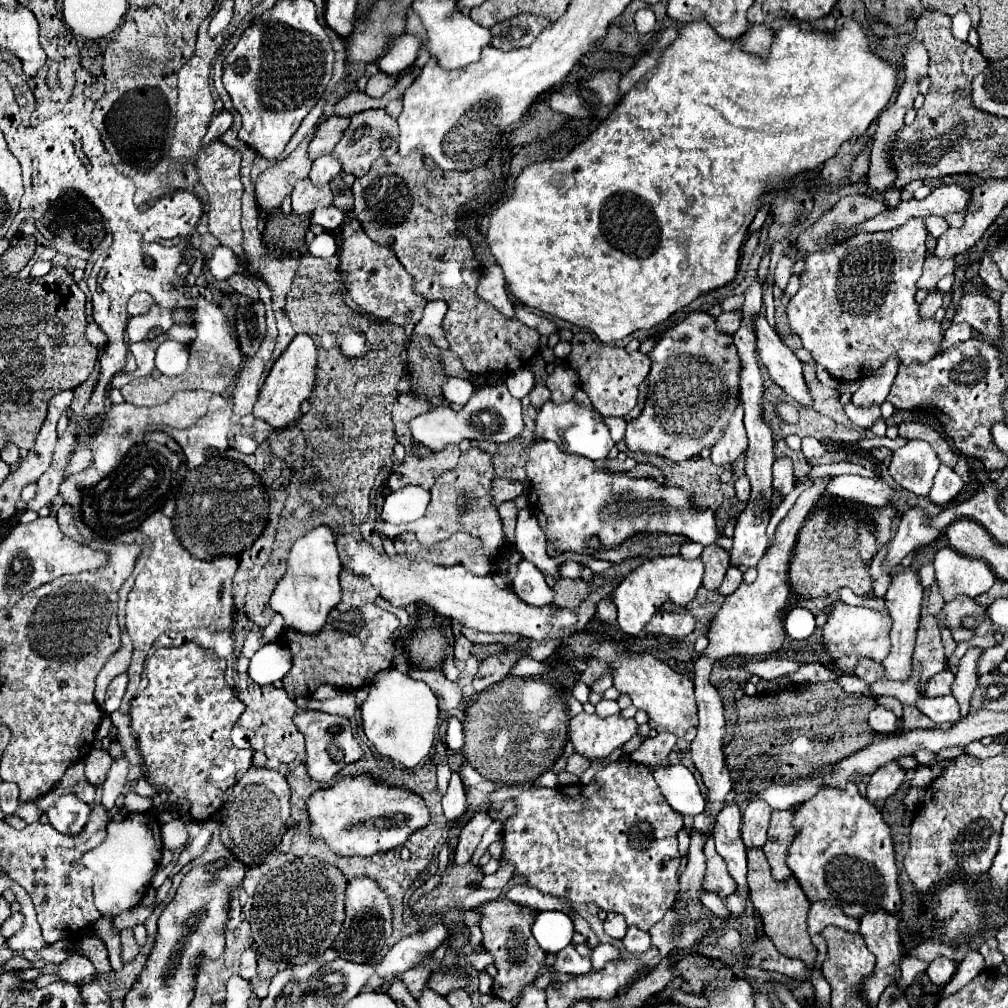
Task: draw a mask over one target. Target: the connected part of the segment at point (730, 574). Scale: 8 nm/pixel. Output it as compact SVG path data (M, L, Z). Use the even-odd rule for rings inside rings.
M730 566L728 572L726 572L726 578L724 578L724 582L722 582L722 586L718 588L718 592L720 592L722 596L728 596L728 594L732 594L740 584L742 584L742 572L740 572L736 566Z

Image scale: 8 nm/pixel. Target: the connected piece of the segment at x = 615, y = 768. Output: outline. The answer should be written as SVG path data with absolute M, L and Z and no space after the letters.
M618 760L610 766L602 768L596 774L596 780L592 784L576 784L576 786L556 786L556 788L526 788L516 798L516 814L504 822L504 860L510 860L516 866L516 874L526 876L526 884L538 888L542 894L550 894L556 898L566 898L570 902L594 902L606 912L618 912L626 916L628 926L638 926L640 930L650 930L656 922L664 918L664 914L672 908L678 892L678 866L680 866L680 852L678 852L678 840L676 834L682 830L682 816L672 810L672 806L666 802L664 794L660 792L654 776L644 764L636 764L632 760Z

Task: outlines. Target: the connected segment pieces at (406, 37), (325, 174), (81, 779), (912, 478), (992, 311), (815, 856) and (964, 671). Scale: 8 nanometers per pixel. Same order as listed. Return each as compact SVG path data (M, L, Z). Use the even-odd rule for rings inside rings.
M400 34L394 40L394 46L386 52L386 56L382 56L378 60L378 68L386 74L392 74L392 76L406 72L414 64L420 44L422 44L420 38L410 36L410 34Z
M332 154L328 156L320 156L320 160L312 162L312 172L310 172L310 180L320 188L332 182L334 176L338 176L342 172L340 162L332 158Z
M82 760L72 764L72 768L68 768L68 772L62 776L62 780L56 784L56 788L52 792L48 792L48 796L42 796L40 800L36 800L34 804L40 812L46 812L52 806L52 802L56 802L56 798L62 794L76 794L82 802L92 804L96 788L86 780Z
M908 440L902 448L892 454L892 462L888 466L890 476L906 490L928 496L932 488L932 480L938 472L940 460L932 446L924 440Z
M964 296L956 308L954 322L970 324L988 340L998 340L1002 336L1000 304L988 296Z
M846 784L844 790L822 786L794 810L794 828L796 836L788 850L786 864L810 902L828 900L852 918L878 908L898 914L902 896L892 834L882 814L860 794L856 784Z
M970 648L968 654L960 660L958 670L956 670L956 678L952 684L952 696L956 698L958 706L960 706L960 714L966 716L968 708L970 708L970 696L978 684L978 674L976 674L976 662L980 658L980 650L978 648Z

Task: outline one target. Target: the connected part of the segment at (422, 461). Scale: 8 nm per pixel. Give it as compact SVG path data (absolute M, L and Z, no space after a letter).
M448 446L444 452L436 452L426 458L416 458L408 454L406 460L400 466L396 466L396 470L390 474L388 488L400 490L404 486L416 484L430 490L440 474L452 470L458 464L458 456L460 456L458 446Z

